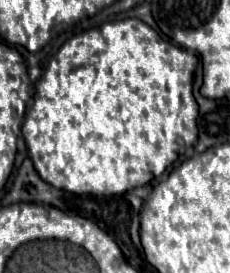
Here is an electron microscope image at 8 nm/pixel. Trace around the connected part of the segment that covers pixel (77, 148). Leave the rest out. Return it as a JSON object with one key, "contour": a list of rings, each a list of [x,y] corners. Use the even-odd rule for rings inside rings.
{"contour":[[[140,19],[112,21],[66,41],[36,83],[34,103],[22,125],[38,175],[76,195],[122,195],[160,177],[198,138],[198,103],[192,95],[196,63],[194,51],[164,41]]]}

